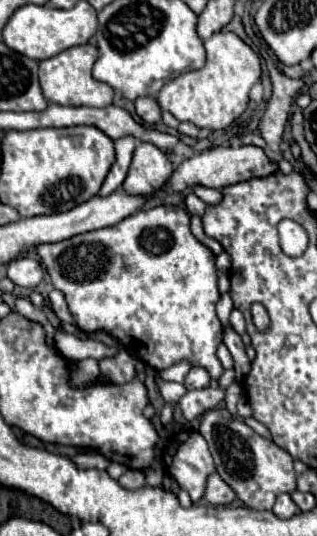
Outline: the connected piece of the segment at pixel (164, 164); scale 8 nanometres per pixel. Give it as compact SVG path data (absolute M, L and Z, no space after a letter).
M142 142L134 150L128 176L122 184L128 194L154 196L164 188L173 172L168 156L150 142Z

